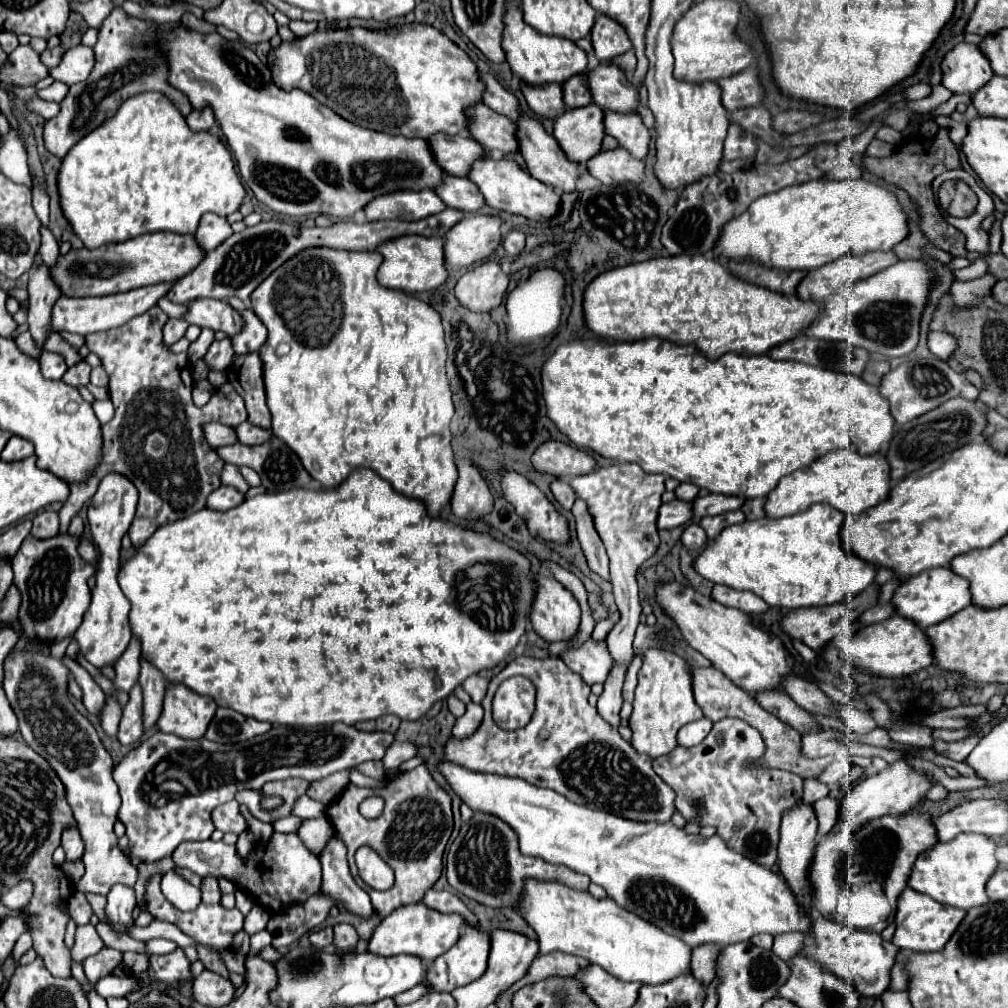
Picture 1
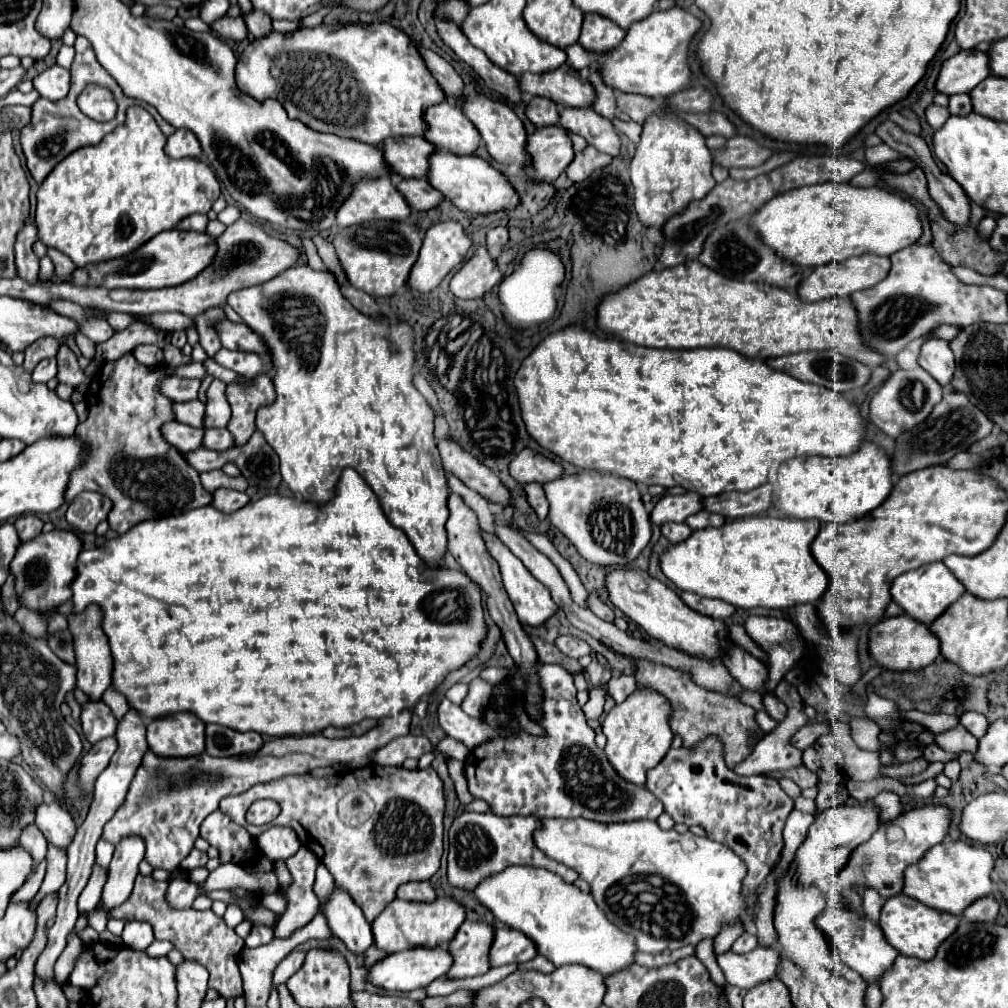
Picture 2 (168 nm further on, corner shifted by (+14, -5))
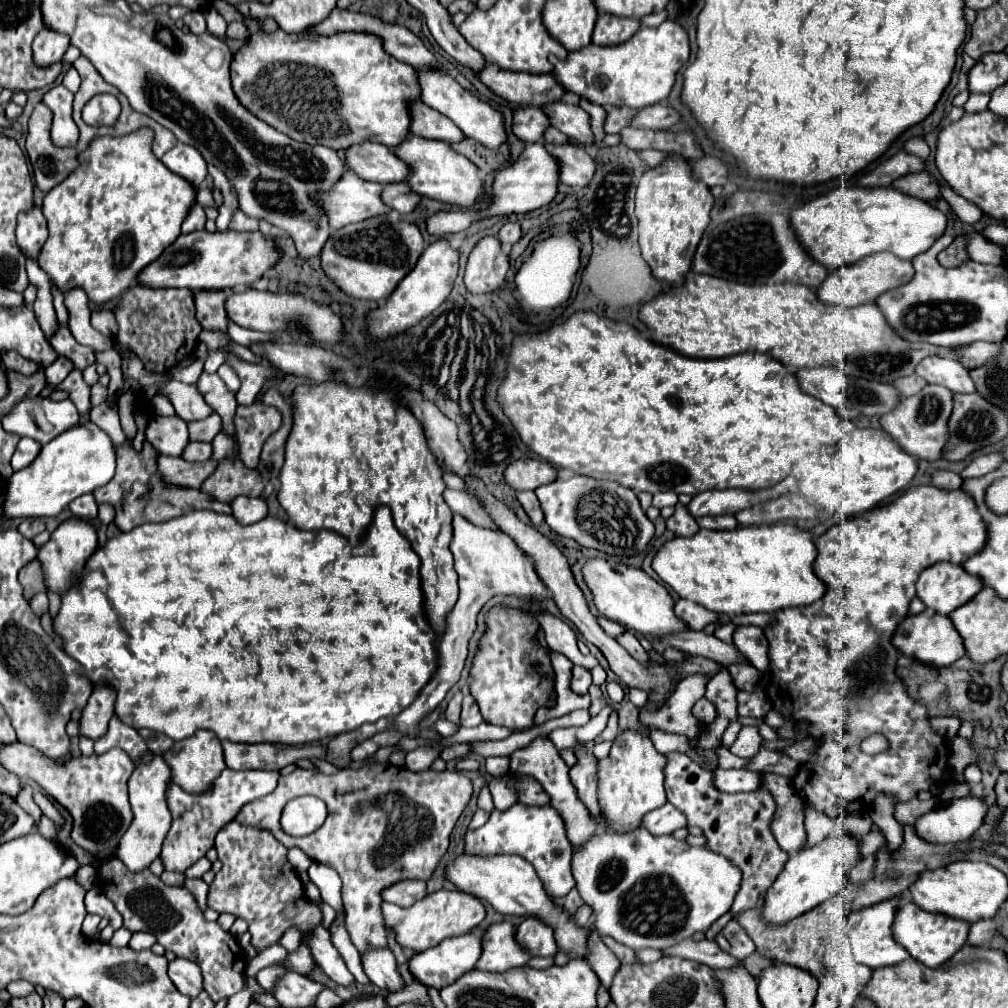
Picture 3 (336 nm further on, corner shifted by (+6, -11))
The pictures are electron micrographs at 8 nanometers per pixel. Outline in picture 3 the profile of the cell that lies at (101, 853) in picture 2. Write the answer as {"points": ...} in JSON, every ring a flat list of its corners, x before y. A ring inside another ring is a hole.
{"points":[[95,885,91,891,87,891,84,901,87,911,97,913,97,915,103,917,103,919,109,919,109,925,111,925,113,929,119,929,119,927,123,925,121,915,119,915,117,909,113,907,113,903,105,897,105,893,103,893,103,889,101,889,99,885]]}

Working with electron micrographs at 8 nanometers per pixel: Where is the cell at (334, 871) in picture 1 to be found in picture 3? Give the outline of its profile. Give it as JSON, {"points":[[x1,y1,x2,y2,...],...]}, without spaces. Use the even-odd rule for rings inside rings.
{"points":[[371,947,361,955,363,971,369,977,371,983,375,983,381,989,399,991,403,989,401,975,397,973,395,955,387,947]]}

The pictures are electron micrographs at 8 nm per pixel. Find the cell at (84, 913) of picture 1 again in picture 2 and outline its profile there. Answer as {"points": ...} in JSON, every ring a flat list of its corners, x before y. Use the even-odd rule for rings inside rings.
{"points":[[93,910,87,912,86,915,88,916,88,925,97,930,98,933,106,929,109,920,108,913,102,910]]}

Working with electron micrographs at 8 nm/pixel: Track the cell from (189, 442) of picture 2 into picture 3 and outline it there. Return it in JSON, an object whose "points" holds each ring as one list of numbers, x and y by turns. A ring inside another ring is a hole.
{"points":[[151,417,145,437,161,455,181,455,189,443,187,423,181,417]]}

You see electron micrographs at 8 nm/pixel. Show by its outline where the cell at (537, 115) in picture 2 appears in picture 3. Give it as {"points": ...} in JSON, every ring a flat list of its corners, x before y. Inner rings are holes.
{"points":[[517,107,513,113,513,133,525,143,541,141,549,127,549,117,539,107]]}

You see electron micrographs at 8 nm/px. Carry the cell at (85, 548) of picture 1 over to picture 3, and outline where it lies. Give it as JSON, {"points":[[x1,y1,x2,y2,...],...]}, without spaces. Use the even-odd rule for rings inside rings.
{"points":[[389,507,375,509,371,525,357,543,351,543,347,537,329,529,321,529,317,539,315,531,297,529,273,515,267,515,253,525,241,525,233,515,191,511,189,515,165,523,139,525,129,533,109,539,105,547,91,555,81,579,61,595,61,611,53,623,55,631,63,637,65,653,83,665,83,673,93,683,107,679,117,689,115,715,133,729,147,727,173,741,181,741,197,729,211,729,219,739,237,743,267,741,273,745,303,745,353,731,363,723,375,723,383,717,399,715,417,699,437,673,437,633,425,615,419,563,419,555,411,549,411,543,407,543,407,539,395,529]]}

